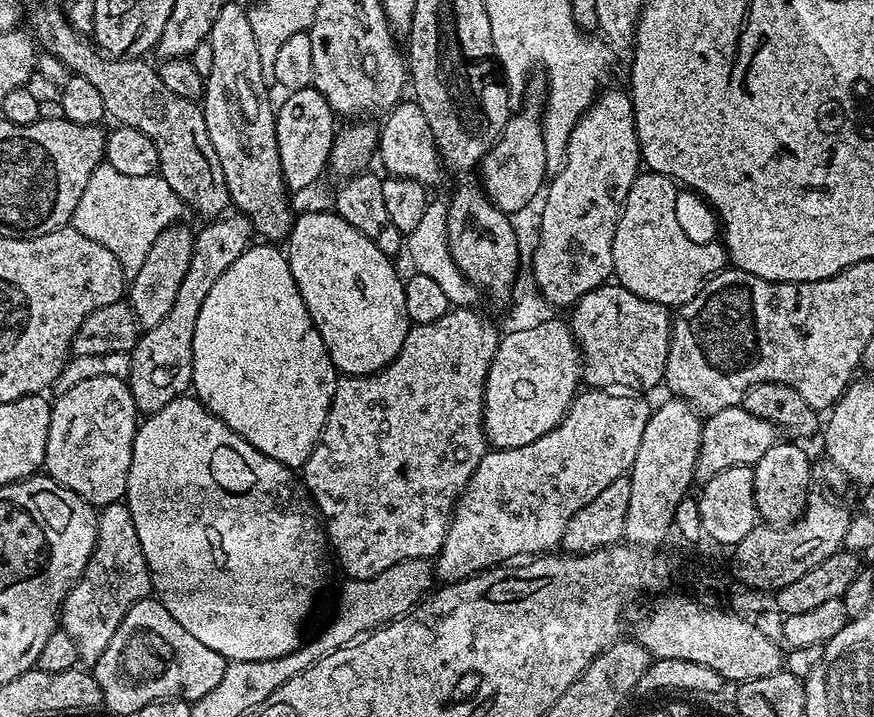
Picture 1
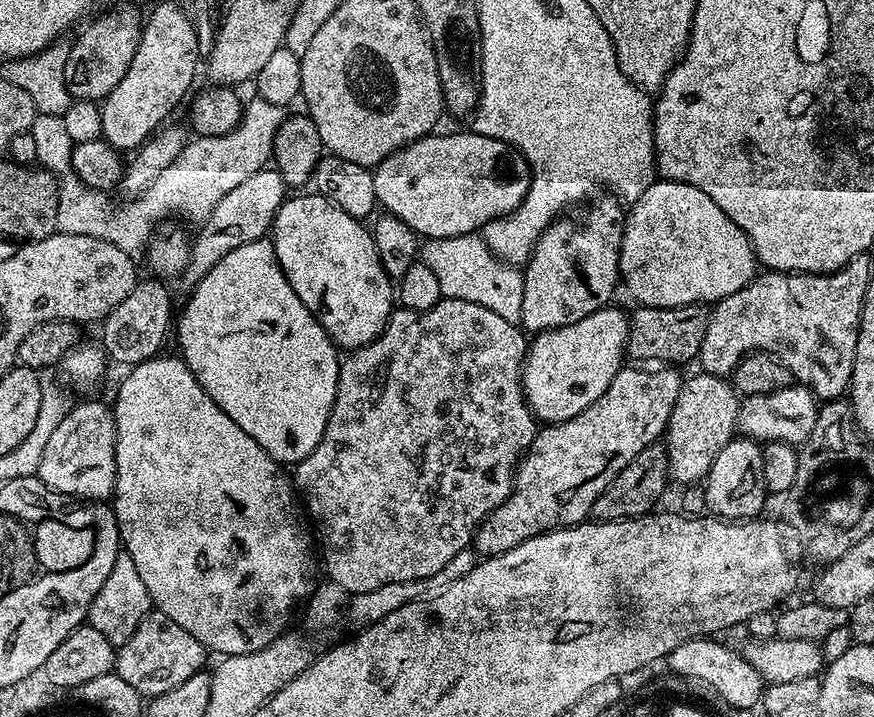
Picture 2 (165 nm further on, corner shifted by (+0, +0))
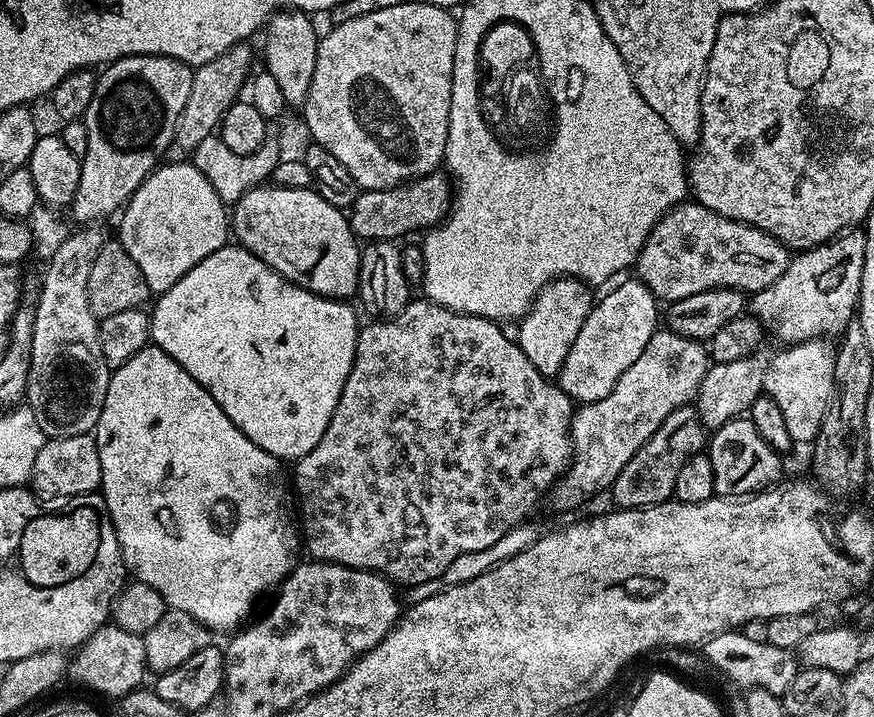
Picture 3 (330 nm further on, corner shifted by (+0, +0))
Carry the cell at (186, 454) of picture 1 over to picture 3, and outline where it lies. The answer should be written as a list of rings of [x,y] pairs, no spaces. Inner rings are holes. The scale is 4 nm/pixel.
[[[155,346],[138,350],[138,354],[130,358],[130,362],[126,362],[109,375],[106,402],[102,406],[102,414],[96,423],[94,435],[98,446],[98,462],[102,462],[99,491],[108,507],[114,534],[122,550],[125,569],[131,575],[133,572],[136,575],[133,577],[139,583],[153,588],[169,609],[177,608],[190,614],[190,618],[198,618],[198,622],[211,628],[213,633],[231,633],[239,629],[253,615],[251,612],[256,599],[267,588],[275,589],[298,563],[296,551],[301,551],[302,548],[302,532],[298,527],[298,504],[290,487],[289,473],[288,476],[284,473],[285,465],[275,456],[266,454],[262,446],[254,446],[254,442],[250,442],[250,438],[246,438],[246,434],[242,434],[242,430],[238,430],[238,426],[234,426],[234,422],[226,418],[222,406],[218,406],[218,402],[210,398],[208,391],[198,382],[194,382],[194,378],[190,378],[190,374],[186,374],[186,370],[182,370],[182,366],[178,366],[178,362],[170,358],[170,354]]]

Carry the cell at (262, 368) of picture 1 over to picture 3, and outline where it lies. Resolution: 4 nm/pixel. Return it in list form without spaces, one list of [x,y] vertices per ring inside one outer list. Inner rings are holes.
[[[229,242],[224,247],[214,250],[214,254],[202,258],[202,262],[198,262],[198,266],[190,270],[190,274],[182,274],[182,278],[178,278],[178,282],[174,282],[170,290],[159,293],[155,300],[150,308],[151,343],[166,354],[170,354],[170,358],[174,358],[174,362],[178,362],[178,366],[182,366],[182,370],[186,370],[186,374],[194,378],[194,382],[202,385],[210,394],[210,398],[214,398],[218,406],[222,406],[226,418],[230,418],[230,422],[234,422],[234,426],[238,426],[238,430],[242,430],[242,434],[246,434],[246,438],[250,438],[254,446],[262,446],[266,454],[275,456],[281,462],[298,461],[306,454],[310,454],[314,446],[318,446],[322,434],[326,434],[326,426],[330,426],[334,406],[338,406],[338,398],[342,398],[342,386],[346,386],[346,378],[354,362],[360,328],[358,323],[356,324],[356,312],[351,308],[351,303],[332,300],[328,296],[315,296],[310,290],[291,284],[270,266],[266,266],[266,262],[259,260],[249,248],[241,248],[235,242]]]

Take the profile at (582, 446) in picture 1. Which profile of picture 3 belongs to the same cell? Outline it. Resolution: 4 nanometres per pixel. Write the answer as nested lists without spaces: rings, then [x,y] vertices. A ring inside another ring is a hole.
[[[658,330],[646,342],[646,350],[634,361],[634,366],[618,378],[618,386],[606,394],[598,402],[580,404],[572,414],[572,463],[564,471],[563,476],[552,486],[550,501],[556,508],[576,508],[583,500],[596,496],[600,491],[611,489],[614,478],[638,454],[638,450],[666,422],[666,418],[674,410],[682,406],[692,404],[695,401],[698,390],[702,386],[702,378],[708,373],[710,367],[710,352],[699,340],[692,340],[690,337],[669,330]]]

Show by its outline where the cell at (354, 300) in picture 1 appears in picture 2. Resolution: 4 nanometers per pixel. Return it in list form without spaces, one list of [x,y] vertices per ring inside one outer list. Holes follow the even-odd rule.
[[[292,196],[272,219],[270,239],[279,264],[284,271],[288,285],[302,298],[302,302],[312,311],[314,318],[326,330],[326,334],[340,350],[361,348],[380,336],[381,330],[391,318],[394,311],[394,281],[386,274],[374,246],[374,238],[359,219],[337,204],[332,204],[325,196]]]

